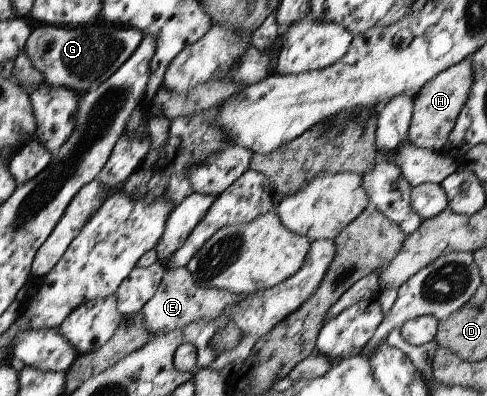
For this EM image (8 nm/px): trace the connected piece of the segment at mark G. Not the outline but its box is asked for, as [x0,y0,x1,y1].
[25,23,144,95]

